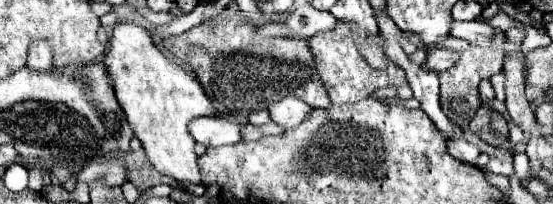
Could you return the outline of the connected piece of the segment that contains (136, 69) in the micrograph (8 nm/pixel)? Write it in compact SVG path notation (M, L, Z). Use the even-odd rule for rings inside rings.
M116 24L104 64L112 76L116 98L152 166L180 184L204 184L194 152L196 142L188 124L198 116L218 116L218 112L212 108L198 80L180 64L168 60L152 44L150 34L136 24Z

